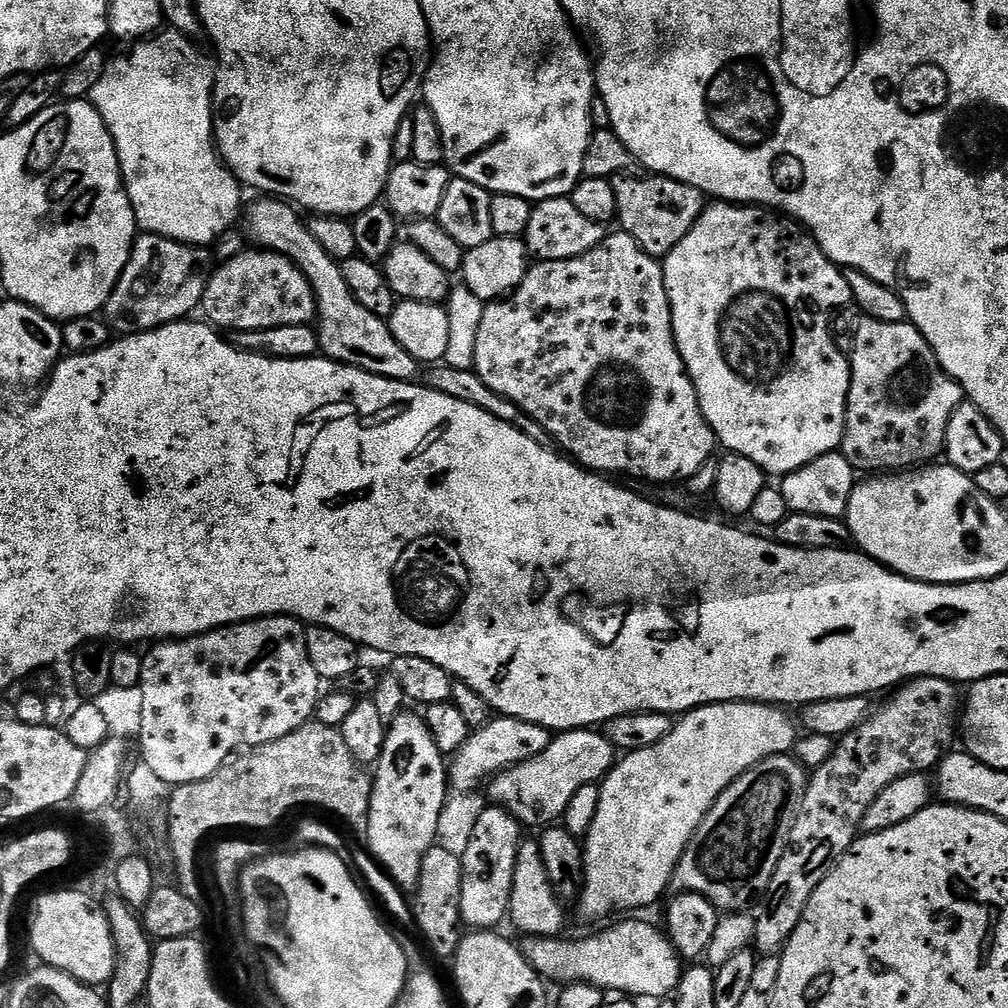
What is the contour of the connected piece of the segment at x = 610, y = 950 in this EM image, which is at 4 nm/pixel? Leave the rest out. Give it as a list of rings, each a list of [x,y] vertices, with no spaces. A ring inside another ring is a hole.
[[[620,918],[613,928],[588,936],[585,940],[564,940],[555,936],[525,939],[522,944],[524,957],[533,970],[545,981],[567,986],[593,984],[605,993],[623,994],[628,998],[649,996],[653,1002],[671,997],[676,991],[682,971],[682,958],[676,953],[672,941],[663,931],[644,920]],[[604,972],[624,976],[624,980],[608,980],[604,984]]]

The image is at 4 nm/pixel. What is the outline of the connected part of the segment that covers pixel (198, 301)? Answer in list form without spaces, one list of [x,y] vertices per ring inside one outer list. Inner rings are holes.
[[[141,235],[132,246],[132,253],[110,294],[108,303],[102,309],[103,319],[109,329],[116,334],[145,332],[151,328],[161,328],[164,324],[173,324],[193,315],[201,307],[208,277],[214,271],[214,256],[207,247],[179,244],[176,240],[167,240],[161,236]]]

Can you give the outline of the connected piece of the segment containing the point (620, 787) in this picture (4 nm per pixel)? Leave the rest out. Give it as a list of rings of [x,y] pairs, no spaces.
[[[742,700],[707,704],[683,713],[662,742],[654,742],[654,746],[646,746],[646,750],[621,755],[600,784],[598,814],[594,814],[594,822],[582,840],[584,890],[578,907],[588,916],[608,916],[615,908],[624,914],[627,908],[650,907],[664,891],[669,891],[672,875],[680,865],[686,846],[716,799],[758,762],[793,751],[798,724],[784,712],[787,711],[775,704]]]

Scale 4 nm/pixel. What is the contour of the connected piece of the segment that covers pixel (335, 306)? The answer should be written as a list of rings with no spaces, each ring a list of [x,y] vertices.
[[[279,198],[256,199],[260,200],[243,209],[243,231],[251,243],[252,240],[256,243],[253,245],[257,249],[276,252],[294,262],[294,266],[302,270],[302,274],[311,282],[316,295],[320,352],[327,359],[349,364],[352,368],[361,368],[375,376],[415,381],[418,361],[406,354],[406,350],[402,350],[381,317],[370,314],[370,310],[366,310],[366,306],[362,306],[356,301],[354,294],[350,294],[350,286],[346,286],[346,278],[342,278],[339,263],[330,258],[326,250],[322,250],[318,238],[314,238],[309,230],[305,217],[289,201]]]

